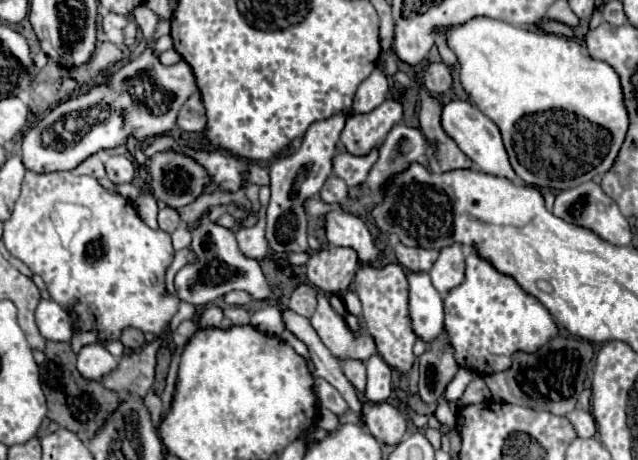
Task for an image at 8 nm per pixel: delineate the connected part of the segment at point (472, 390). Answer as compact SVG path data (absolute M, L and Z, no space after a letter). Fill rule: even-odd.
M479 377L475 381L471 381L461 397L461 405L471 405L471 403L479 403L479 401L487 401L491 399L491 393L489 393L489 387L485 385L485 381Z

